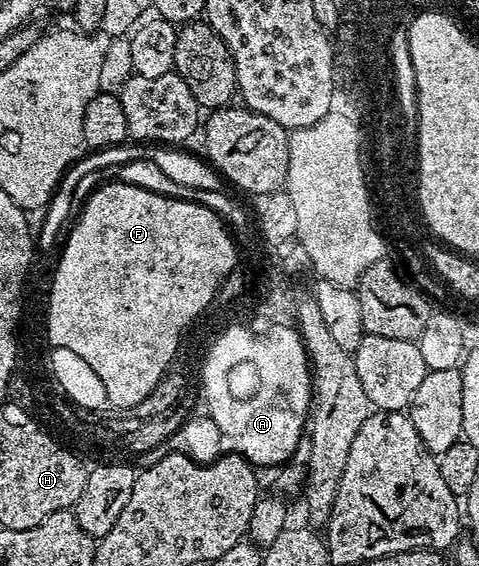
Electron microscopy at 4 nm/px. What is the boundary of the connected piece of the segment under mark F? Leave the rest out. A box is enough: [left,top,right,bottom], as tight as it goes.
[45,182,231,406]

